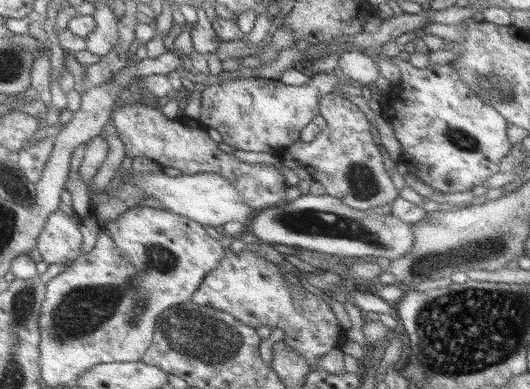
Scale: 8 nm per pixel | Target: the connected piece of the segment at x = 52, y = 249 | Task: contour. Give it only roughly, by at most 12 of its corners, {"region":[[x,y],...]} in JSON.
{"region":[[58,208],[35,248],[46,263],[81,255],[81,220]]}

